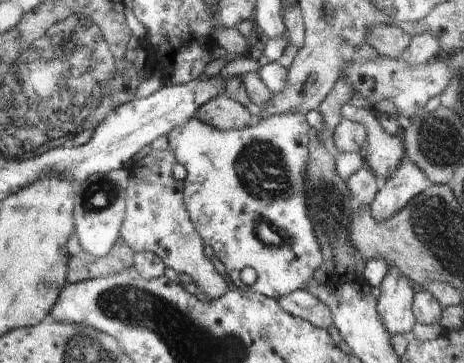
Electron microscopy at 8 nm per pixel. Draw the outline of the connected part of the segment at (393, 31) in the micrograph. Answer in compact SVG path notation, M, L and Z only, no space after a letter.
M377 25L370 28L365 43L370 44L381 56L397 60L411 41L412 37L401 29Z

